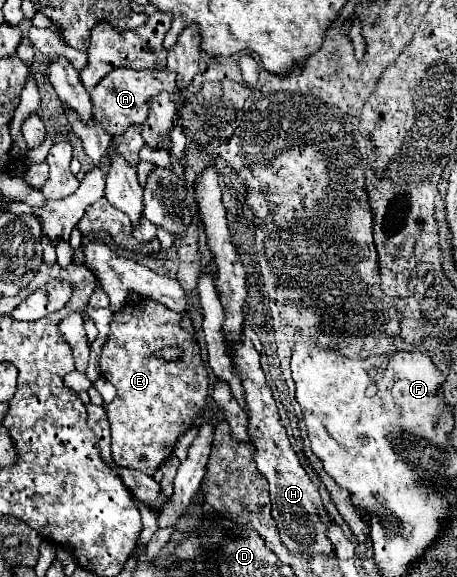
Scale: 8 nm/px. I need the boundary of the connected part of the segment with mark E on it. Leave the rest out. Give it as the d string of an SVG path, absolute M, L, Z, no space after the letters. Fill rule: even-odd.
M137 300L125 304L121 312L113 314L109 324L109 334L101 350L99 372L105 380L109 380L117 388L117 396L111 404L105 406L109 422L111 422L111 456L119 468L141 470L149 476L173 454L173 446L179 436L183 436L195 422L195 418L205 408L209 374L201 358L201 350L197 340L187 334L181 326L181 314L169 310L167 306L151 300ZM163 346L179 346L183 348L183 356L179 362L165 362L157 356Z

